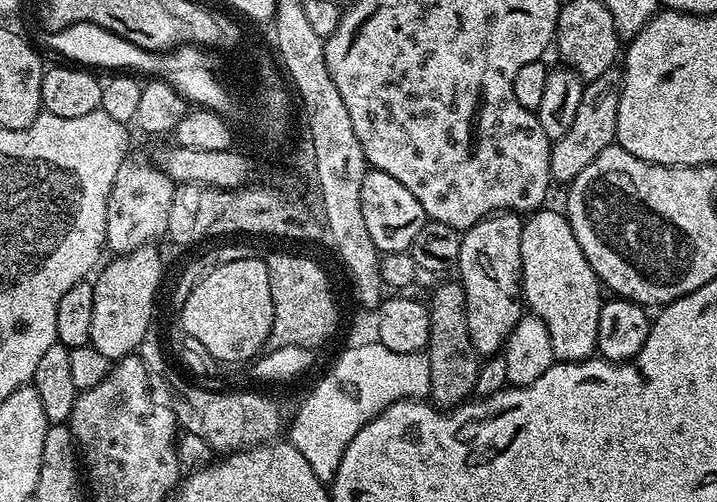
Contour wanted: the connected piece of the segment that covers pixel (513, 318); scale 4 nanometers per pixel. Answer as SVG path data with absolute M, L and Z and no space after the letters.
M502 212L463 229L460 238L456 268L466 294L468 333L479 355L484 358L497 355L503 349L522 315L520 267L523 225L524 220L517 213Z

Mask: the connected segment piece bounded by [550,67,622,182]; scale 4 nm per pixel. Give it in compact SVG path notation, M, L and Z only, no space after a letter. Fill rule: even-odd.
M615 67L606 70L606 74L598 74L598 78L587 81L582 90L582 98L578 102L578 111L574 114L574 123L570 130L562 134L562 138L552 145L550 154L550 170L553 181L570 182L602 154L602 150L616 143L616 127L618 126L618 102L620 101L621 73Z

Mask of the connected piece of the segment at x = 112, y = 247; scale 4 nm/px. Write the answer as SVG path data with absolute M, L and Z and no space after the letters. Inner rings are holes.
M129 159L120 167L118 178L112 183L106 216L106 248L112 254L133 252L151 245L155 236L163 237L168 231L170 202L174 202L176 184L163 170L148 164L140 168L138 161Z

